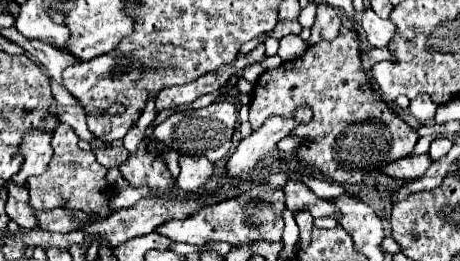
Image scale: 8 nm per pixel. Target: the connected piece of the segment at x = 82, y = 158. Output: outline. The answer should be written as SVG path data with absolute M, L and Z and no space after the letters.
M59 123L59 127L53 133L53 157L47 165L47 171L43 175L27 179L27 189L29 189L29 203L37 211L49 211L49 209L69 209L69 211L85 211L87 215L97 215L99 219L109 217L113 211L109 207L111 201L111 191L107 185L107 169L95 161L93 151L81 151L77 147L79 137L75 131Z

